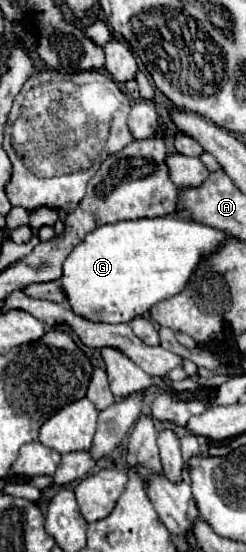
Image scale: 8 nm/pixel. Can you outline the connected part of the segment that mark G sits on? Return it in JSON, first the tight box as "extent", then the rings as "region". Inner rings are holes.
{"extent":[60,215,226,323],"region":[[[174,215],[104,225],[88,233],[68,255],[60,287],[76,315],[96,323],[128,323],[158,301],[180,293],[202,257],[214,253],[226,239],[224,231]]]}

